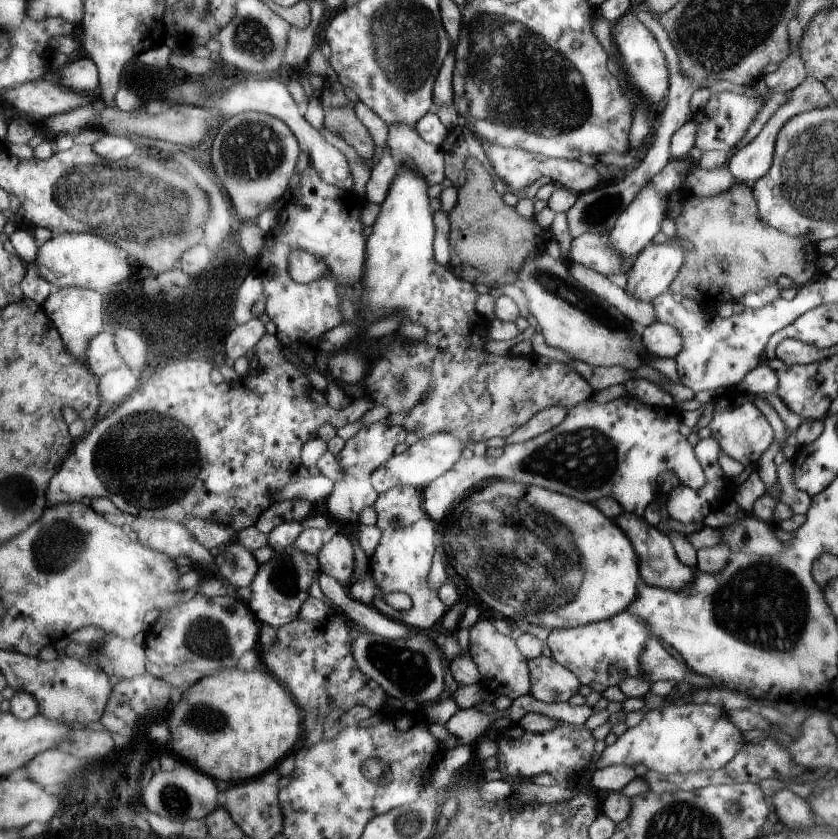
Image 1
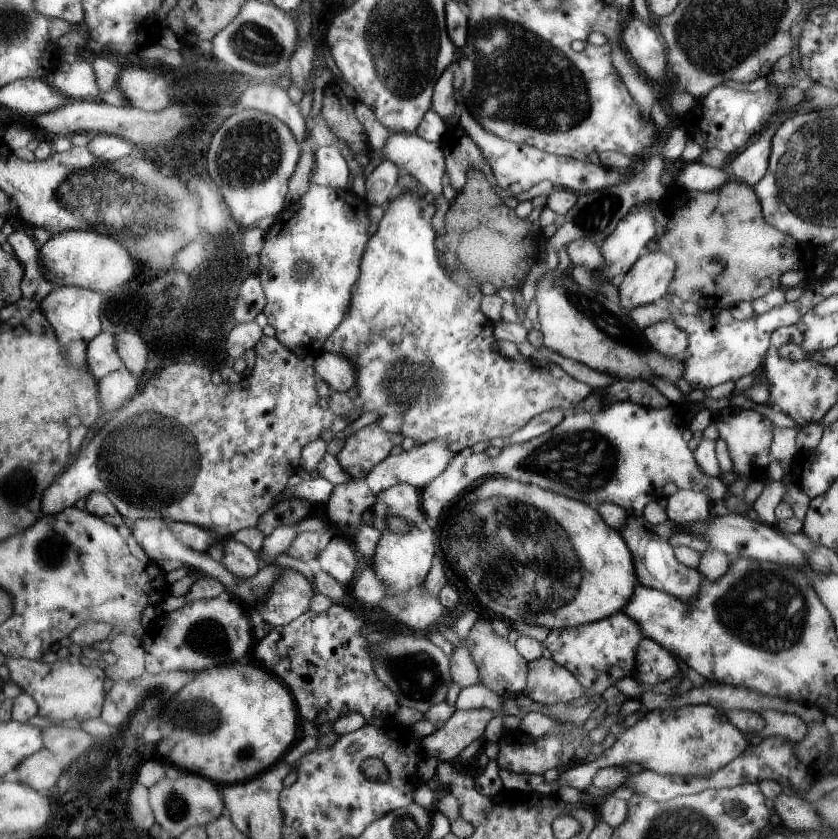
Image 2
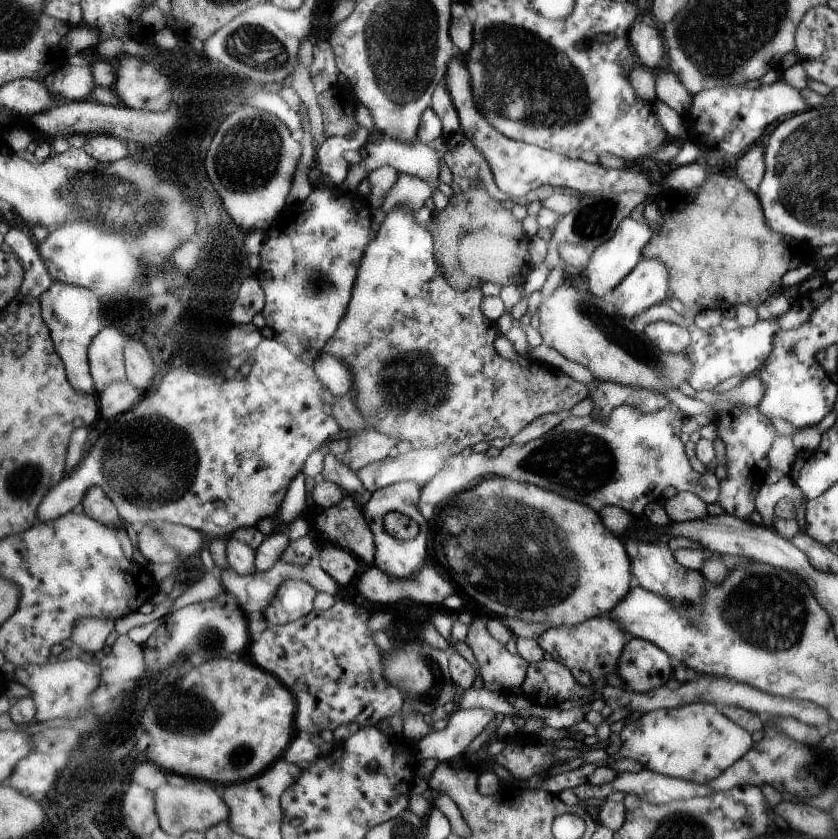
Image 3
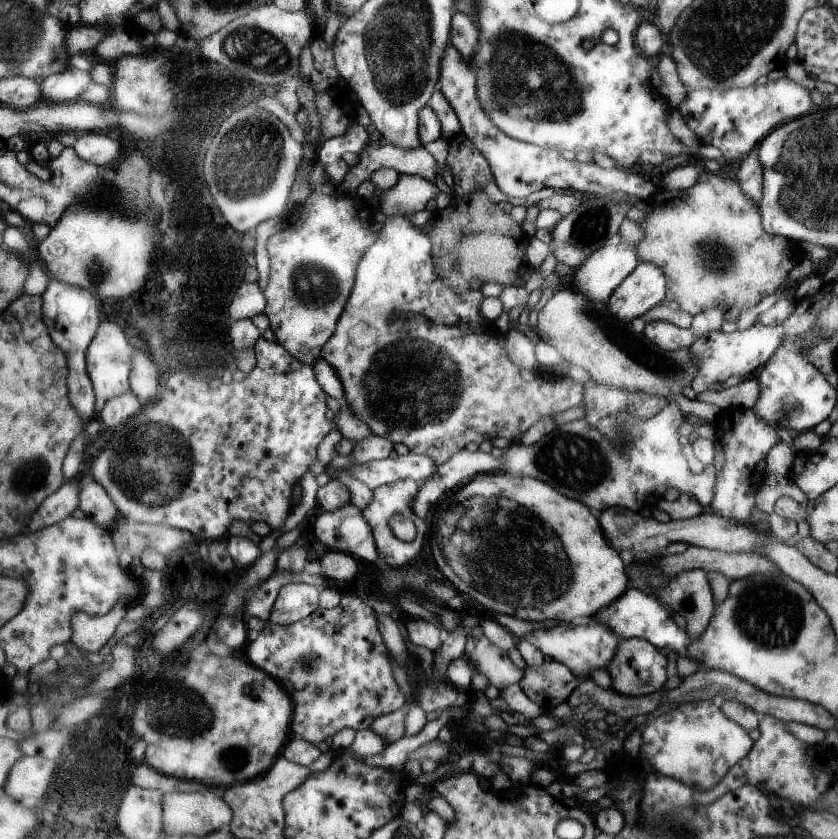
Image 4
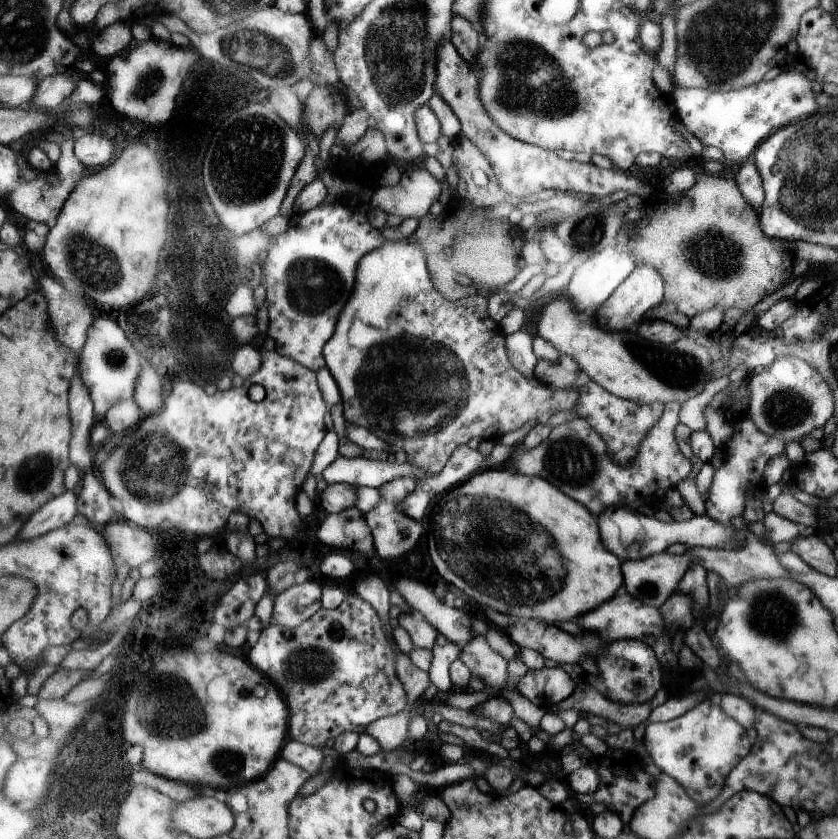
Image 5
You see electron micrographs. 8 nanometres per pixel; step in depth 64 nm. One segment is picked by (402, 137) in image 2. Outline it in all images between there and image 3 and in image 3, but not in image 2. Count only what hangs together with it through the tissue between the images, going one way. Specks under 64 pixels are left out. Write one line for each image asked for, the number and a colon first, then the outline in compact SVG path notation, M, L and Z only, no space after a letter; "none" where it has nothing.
3: M383 138L381 144L367 144L363 150L363 162L359 166L351 166L351 172L349 172L349 178L347 182L343 182L341 190L347 192L347 194L357 194L357 188L361 184L363 178L369 176L369 172L373 172L375 168L381 168L381 166L395 166L401 174L413 174L417 178L423 178L427 180L427 184L433 188L433 212L443 212L447 206L449 206L449 198L439 190L439 176L441 176L441 154L437 150L433 150L431 146L427 146L425 142L421 142L419 138L415 142L399 142L395 138Z

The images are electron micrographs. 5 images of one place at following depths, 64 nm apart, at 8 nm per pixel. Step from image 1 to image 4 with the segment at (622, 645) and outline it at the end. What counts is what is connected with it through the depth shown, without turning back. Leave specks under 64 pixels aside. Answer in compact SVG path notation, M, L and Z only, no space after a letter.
M589 620L583 626L555 626L549 630L533 632L525 640L531 640L537 648L541 648L551 660L557 660L561 664L567 664L569 670L577 676L577 680L591 680L591 670L609 670L607 664L611 664L613 654L617 652L617 646L623 642L613 630L609 630L605 624Z

